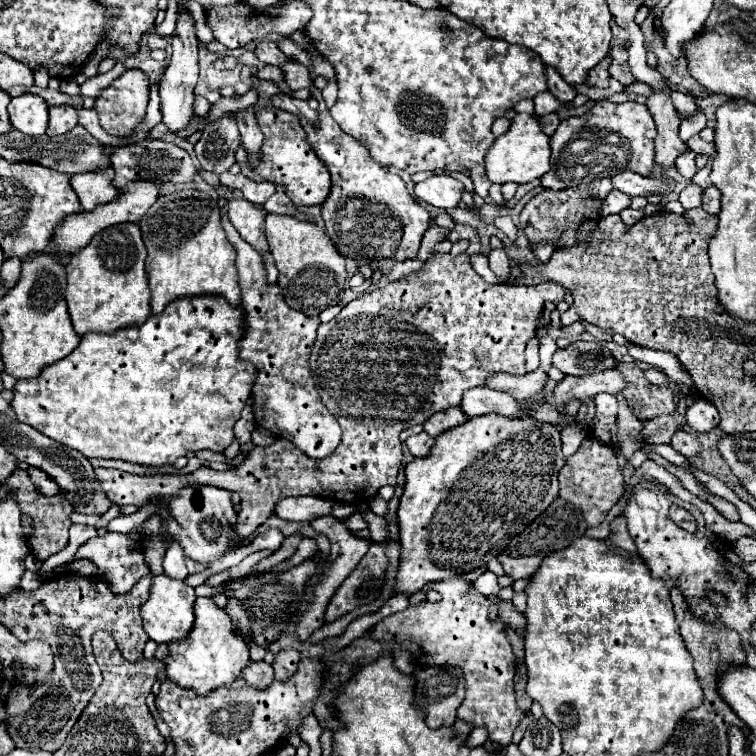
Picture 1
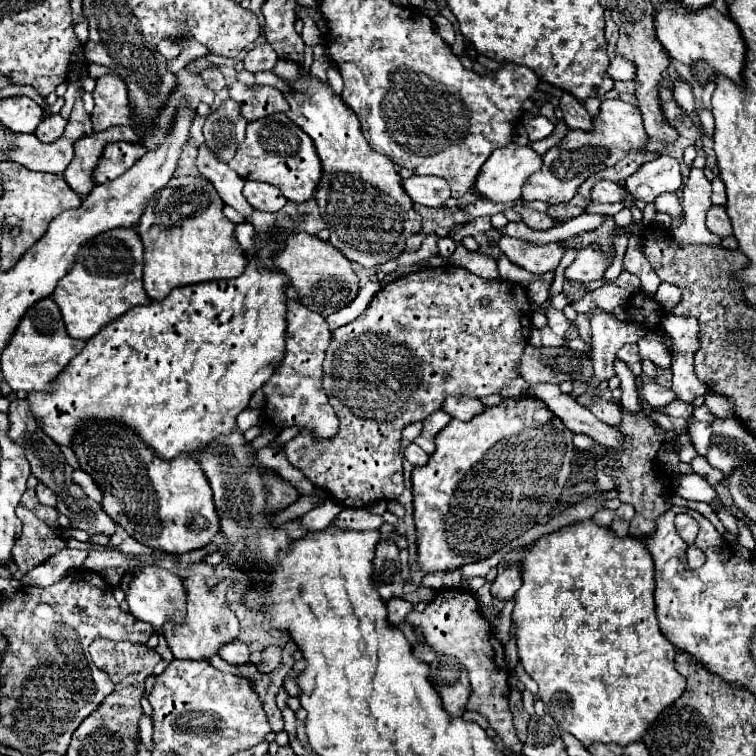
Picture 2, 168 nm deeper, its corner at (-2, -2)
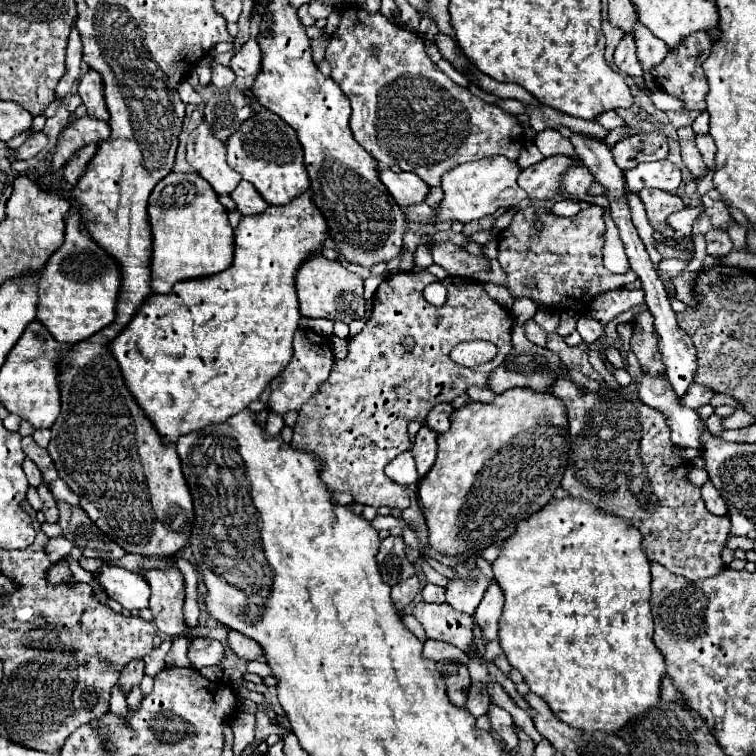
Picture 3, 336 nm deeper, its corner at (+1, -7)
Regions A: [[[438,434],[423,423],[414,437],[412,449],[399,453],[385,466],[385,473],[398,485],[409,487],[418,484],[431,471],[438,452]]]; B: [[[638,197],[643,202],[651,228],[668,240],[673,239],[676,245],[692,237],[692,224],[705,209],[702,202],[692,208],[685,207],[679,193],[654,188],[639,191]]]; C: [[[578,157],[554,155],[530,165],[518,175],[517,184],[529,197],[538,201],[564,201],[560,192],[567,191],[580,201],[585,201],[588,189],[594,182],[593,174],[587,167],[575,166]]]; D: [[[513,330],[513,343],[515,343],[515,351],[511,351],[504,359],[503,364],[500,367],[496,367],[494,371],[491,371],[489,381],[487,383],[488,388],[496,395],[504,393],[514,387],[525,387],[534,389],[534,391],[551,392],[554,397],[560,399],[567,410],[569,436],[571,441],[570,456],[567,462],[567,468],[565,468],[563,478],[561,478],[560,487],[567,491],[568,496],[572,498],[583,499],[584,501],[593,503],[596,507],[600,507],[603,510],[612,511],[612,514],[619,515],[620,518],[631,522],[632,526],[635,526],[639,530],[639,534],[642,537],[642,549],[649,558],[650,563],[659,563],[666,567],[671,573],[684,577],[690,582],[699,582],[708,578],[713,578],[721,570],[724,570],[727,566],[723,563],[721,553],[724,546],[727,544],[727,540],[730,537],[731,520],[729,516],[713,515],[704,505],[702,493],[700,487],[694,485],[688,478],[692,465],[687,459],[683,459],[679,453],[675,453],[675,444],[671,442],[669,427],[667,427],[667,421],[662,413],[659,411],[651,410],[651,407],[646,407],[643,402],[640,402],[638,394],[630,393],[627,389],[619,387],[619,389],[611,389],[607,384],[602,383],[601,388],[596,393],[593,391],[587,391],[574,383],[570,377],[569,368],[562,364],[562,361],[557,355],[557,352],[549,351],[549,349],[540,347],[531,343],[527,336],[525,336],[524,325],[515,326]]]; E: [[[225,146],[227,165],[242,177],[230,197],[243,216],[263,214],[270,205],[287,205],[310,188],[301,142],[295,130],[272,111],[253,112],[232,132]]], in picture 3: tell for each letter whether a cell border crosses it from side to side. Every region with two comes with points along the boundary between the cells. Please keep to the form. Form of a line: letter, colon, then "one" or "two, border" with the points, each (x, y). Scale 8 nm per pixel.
A: two, border (411, 450), (415, 465), (419, 479)
B: two, border (684, 207), (674, 211), (666, 219), (666, 222), (673, 230), (672, 238)
C: two, border (574, 166), (571, 165), (562, 173), (559, 179), (562, 189)
D: two, border (562, 364), (558, 367), (557, 373), (552, 380), (549, 387), (550, 391)
E: two, border (242, 180), (246, 180), (269, 205)

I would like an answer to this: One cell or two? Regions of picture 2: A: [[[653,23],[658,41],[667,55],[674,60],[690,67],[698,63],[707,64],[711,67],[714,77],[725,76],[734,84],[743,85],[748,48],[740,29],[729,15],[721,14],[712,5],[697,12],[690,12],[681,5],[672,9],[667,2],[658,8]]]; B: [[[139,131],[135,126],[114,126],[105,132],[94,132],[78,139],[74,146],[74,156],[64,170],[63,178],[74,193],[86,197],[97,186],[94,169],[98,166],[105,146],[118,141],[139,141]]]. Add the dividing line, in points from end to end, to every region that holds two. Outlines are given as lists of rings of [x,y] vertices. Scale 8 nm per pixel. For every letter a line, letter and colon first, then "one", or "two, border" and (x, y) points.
A: one
B: one

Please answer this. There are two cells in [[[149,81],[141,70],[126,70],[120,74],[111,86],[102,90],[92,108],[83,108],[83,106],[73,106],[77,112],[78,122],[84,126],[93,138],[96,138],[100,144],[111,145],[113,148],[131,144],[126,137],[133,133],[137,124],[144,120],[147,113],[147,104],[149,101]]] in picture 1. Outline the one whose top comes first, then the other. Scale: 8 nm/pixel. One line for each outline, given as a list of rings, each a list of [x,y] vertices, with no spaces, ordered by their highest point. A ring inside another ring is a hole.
[[[126,70],[124,74],[120,74],[111,86],[102,90],[102,94],[98,96],[93,108],[99,117],[99,126],[108,135],[115,137],[128,137],[133,133],[133,129],[137,124],[144,120],[145,113],[147,113],[147,104],[149,101],[149,81],[141,70]]]
[[[73,106],[77,112],[78,122],[81,126],[84,126],[93,138],[96,138],[100,144],[111,145],[113,148],[125,146],[131,144],[131,141],[125,137],[115,137],[108,135],[108,132],[104,131],[99,126],[99,117],[95,113],[95,108],[83,108],[83,106]]]

